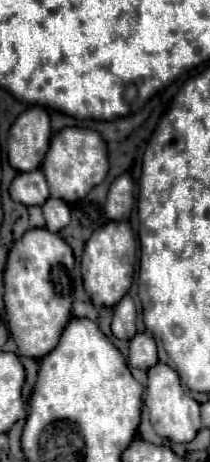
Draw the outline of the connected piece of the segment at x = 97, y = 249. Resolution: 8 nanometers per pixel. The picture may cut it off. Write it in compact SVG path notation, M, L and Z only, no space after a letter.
M109 221L89 237L81 259L81 273L83 273L85 291L91 297L93 305L115 307L115 303L123 299L123 295L129 291L133 283L135 259L137 259L137 245L129 221L123 223Z

